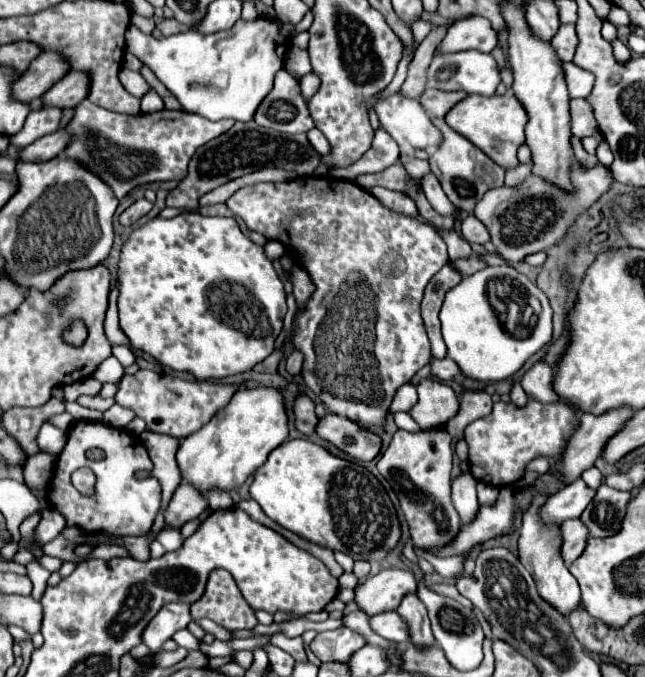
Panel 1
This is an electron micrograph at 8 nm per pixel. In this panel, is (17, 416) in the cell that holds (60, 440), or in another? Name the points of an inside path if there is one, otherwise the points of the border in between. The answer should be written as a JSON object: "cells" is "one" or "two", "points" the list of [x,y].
{"cells":"two","points":[[41,450],[39,448],[37,438],[40,429],[42,428],[42,425],[44,425],[44,423],[46,422]]}

